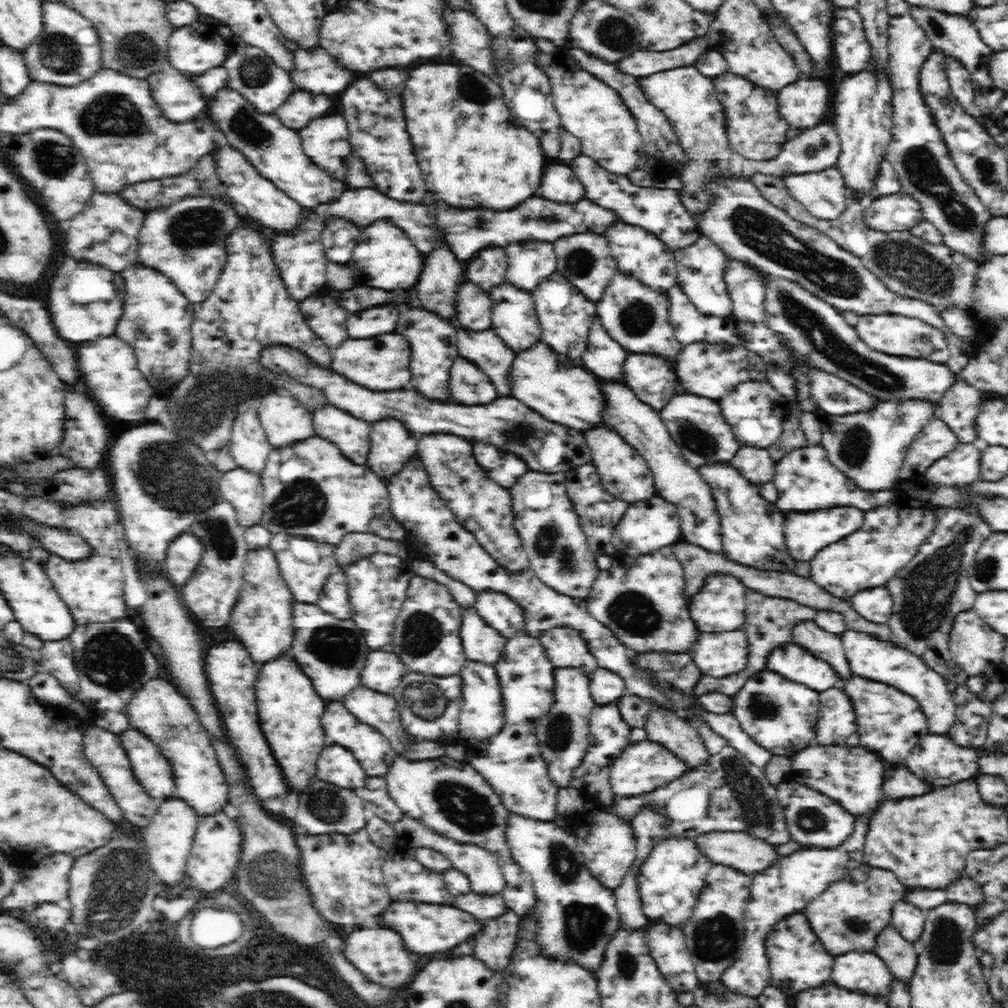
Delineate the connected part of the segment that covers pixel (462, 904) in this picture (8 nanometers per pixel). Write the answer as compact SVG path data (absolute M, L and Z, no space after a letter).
M472 891L470 894L458 895L452 904L474 914L485 924L489 918L500 916L506 910L505 901L501 892L484 895Z

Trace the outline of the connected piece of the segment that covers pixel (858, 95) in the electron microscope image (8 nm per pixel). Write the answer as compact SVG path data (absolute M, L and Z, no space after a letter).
M867 69L857 75L846 75L832 102L834 103L834 128L841 142L841 151L835 166L841 172L850 198L862 202L877 199L876 179L881 164L887 160L892 127L892 93L888 71L879 75Z

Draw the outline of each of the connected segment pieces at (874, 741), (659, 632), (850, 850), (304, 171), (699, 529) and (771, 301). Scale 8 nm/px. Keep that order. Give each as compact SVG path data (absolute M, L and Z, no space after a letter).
M854 676L844 682L844 691L854 702L860 724L860 746L880 754L888 762L904 762L906 756L929 734L928 721L920 703L910 694L883 682Z
M664 547L648 554L638 555L636 558L619 554L620 558L613 557L613 562L608 570L601 570L592 583L589 595L584 598L587 611L596 620L605 624L614 635L618 637L629 649L637 653L650 651L688 651L692 643L699 637L700 630L690 616L690 610L686 604L685 583L686 576L682 568L681 560L678 560L674 549Z
M870 814L857 816L857 827L850 839L838 848L824 849L819 847L800 848L796 852L784 856L769 871L763 871L753 876L750 887L750 896L745 903L744 910L744 948L738 952L738 960L727 968L720 982L723 990L731 992L732 995L758 998L762 990L772 986L770 980L770 960L766 960L766 939L774 930L776 924L786 920L789 916L800 915L805 906L814 900L821 892L833 882L844 879L850 870L858 868L863 862L863 844L867 829L867 820Z
M222 88L210 97L208 106L210 115L218 121L224 132L227 144L241 152L262 176L270 179L302 206L312 209L320 204L336 202L344 194L345 185L342 186L341 182L334 180L326 169L306 155L298 131L282 123L276 112L258 113L246 98L230 88Z
M602 379L602 385L606 393L606 403L608 403L608 408L606 408L605 411L606 421L608 421L609 426L611 426L614 431L628 442L628 444L634 446L644 459L646 459L651 474L654 477L654 484L656 485L658 496L671 502L678 508L679 527L681 528L682 537L684 537L683 541L703 548L712 554L724 553L721 516L718 512L713 490L701 477L699 470L690 465L689 461L682 456L680 448L678 448L678 445L672 440L671 434L660 420L659 411L652 408L649 404L642 402L642 400L639 400L636 394L630 388L627 388L625 384L612 384Z
M773 279L766 281L765 286L766 312L769 314L766 326L774 330L781 341L786 341L788 347L794 347L798 353L808 357L815 368L839 376L884 402L918 400L938 407L938 402L956 386L959 378L946 364L874 352L864 344L858 332L846 324L840 312L836 312L831 304L807 292L800 285Z

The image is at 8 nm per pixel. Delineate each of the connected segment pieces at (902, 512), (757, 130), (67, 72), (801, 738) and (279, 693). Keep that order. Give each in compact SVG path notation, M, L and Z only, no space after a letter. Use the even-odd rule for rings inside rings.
M902 496L898 498L898 502L888 502L864 512L864 524L860 530L822 548L822 552L817 552L818 556L814 556L814 560L809 560L810 579L840 599L854 596L856 592L866 588L884 586L912 560L918 547L934 528L935 515L932 507L922 502L925 501Z
M728 70L713 78L718 91L718 99L726 111L730 145L742 157L761 161L776 158L788 142L790 123L781 115L778 108L778 91L766 88Z
M42 2L45 31L25 52L26 66L34 80L74 86L102 69L102 46L94 23L62 2Z
M759 670L746 679L734 698L736 714L743 732L774 755L792 756L816 740L816 724L820 710L820 694L799 682L786 680L774 672ZM778 714L778 718L774 718ZM814 728L814 732L812 732Z
M281 652L272 660L260 664L256 679L255 695L262 731L285 772L290 792L302 792L317 774L317 763L327 748L326 734L322 727L322 714L329 700L318 693L313 680L302 669L290 652Z

